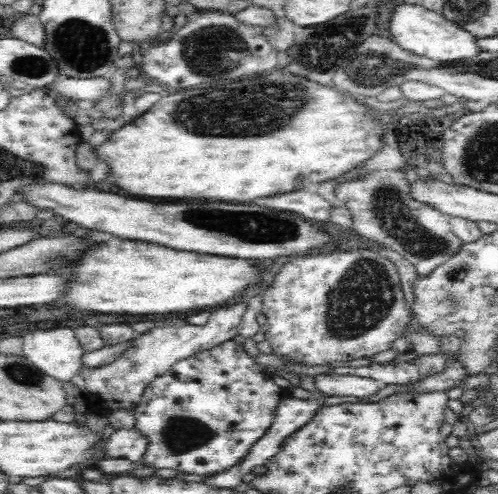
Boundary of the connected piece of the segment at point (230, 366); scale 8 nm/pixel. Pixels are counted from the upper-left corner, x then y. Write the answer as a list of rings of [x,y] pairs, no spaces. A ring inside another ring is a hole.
[[[233,339],[173,364],[143,393],[140,404],[133,409],[136,429],[148,437],[148,450],[142,462],[158,470],[169,468],[180,474],[204,476],[216,475],[240,464],[251,451],[252,444],[268,432],[280,402],[291,396],[288,388],[281,388],[272,378],[268,380],[262,374],[262,365],[258,365]]]

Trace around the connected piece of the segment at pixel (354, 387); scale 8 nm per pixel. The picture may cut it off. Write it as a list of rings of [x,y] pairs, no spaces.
[[[320,374],[314,377],[315,387],[327,396],[374,396],[386,385],[372,378]]]

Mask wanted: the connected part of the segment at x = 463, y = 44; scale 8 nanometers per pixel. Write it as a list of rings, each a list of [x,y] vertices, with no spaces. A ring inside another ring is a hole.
[[[405,1],[402,4],[396,4],[388,20],[388,30],[402,50],[434,60],[458,60],[474,56],[482,51],[471,32],[460,28],[459,25],[446,19],[443,14],[440,15],[424,7],[420,1],[417,4],[408,4]]]

